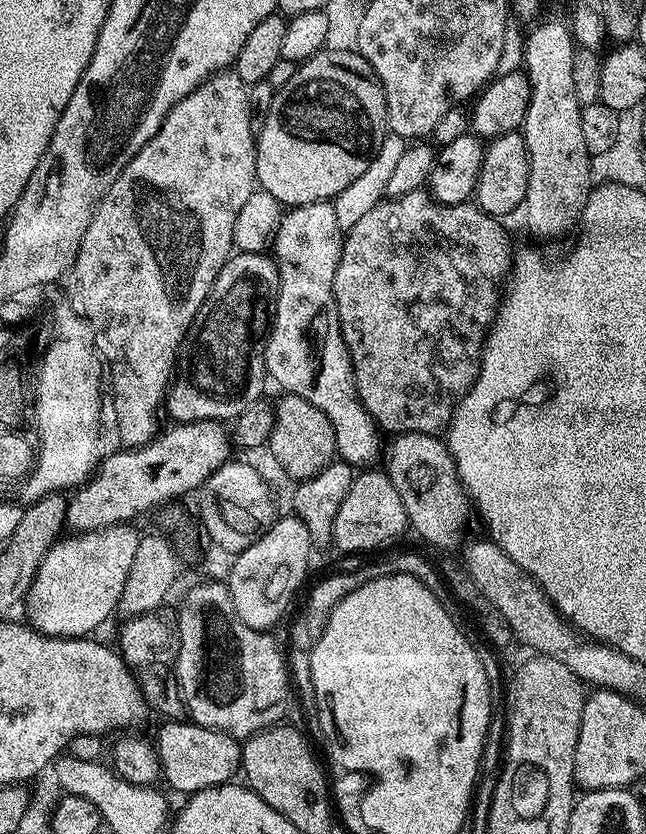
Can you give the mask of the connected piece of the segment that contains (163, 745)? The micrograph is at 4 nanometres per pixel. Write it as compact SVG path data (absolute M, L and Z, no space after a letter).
M168 720L154 736L156 752L160 756L160 770L163 783L168 783L176 792L191 794L207 788L227 784L232 776L241 771L241 741L235 736L213 728L203 728L184 720Z

